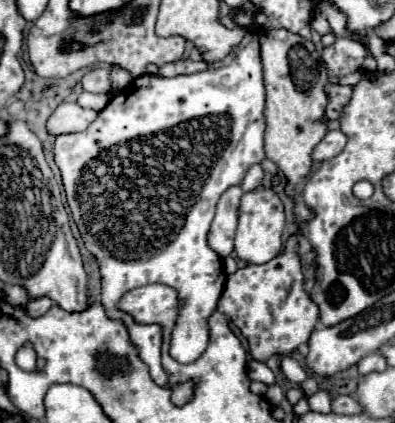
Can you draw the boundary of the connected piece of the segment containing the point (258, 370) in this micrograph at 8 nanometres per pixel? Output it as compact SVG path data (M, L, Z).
M252 360L248 364L248 377L251 381L261 381L267 386L271 386L276 383L276 377L274 373L268 368L265 363L261 363Z

